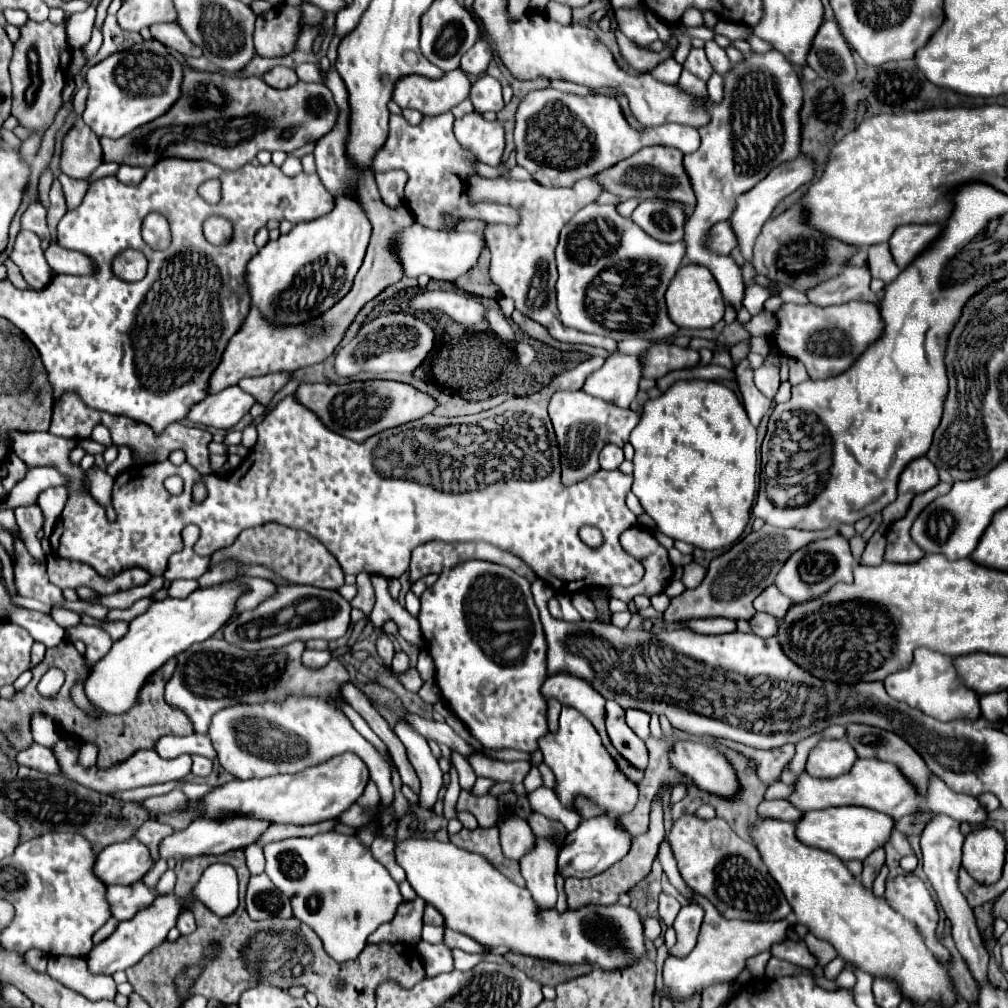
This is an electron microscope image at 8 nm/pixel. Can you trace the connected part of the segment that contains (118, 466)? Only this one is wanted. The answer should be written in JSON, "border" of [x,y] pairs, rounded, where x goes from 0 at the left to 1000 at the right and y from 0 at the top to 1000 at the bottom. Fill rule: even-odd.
{"border":[[[117,443],[116,454],[105,462],[105,468],[115,474],[120,468],[132,461],[131,449],[127,443]]]}

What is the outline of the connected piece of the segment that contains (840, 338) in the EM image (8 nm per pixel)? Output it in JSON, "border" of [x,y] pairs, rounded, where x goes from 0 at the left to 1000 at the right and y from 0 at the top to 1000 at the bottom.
{"border":[[[780,301],[772,311],[772,326],[766,332],[770,346],[800,362],[804,376],[821,376],[837,370],[847,358],[875,334],[877,318],[873,307],[865,301],[837,301],[825,305]]]}

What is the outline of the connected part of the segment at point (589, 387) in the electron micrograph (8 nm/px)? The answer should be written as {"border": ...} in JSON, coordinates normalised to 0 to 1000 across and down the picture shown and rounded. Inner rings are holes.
{"border":[[[609,350],[601,356],[599,364],[583,374],[577,388],[591,392],[599,398],[607,398],[613,404],[625,404],[633,390],[633,380],[637,376],[637,356],[635,352]]]}

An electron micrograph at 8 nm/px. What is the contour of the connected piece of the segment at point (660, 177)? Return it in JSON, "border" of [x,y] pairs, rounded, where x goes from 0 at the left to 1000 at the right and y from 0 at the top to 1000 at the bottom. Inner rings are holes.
{"border":[[[641,146],[639,150],[611,162],[611,166],[605,166],[603,170],[593,172],[591,182],[599,189],[605,189],[613,195],[613,199],[623,199],[623,197],[667,197],[681,201],[688,205],[688,195],[685,189],[683,174],[679,174],[677,168],[677,152],[667,148],[667,146]]]}

